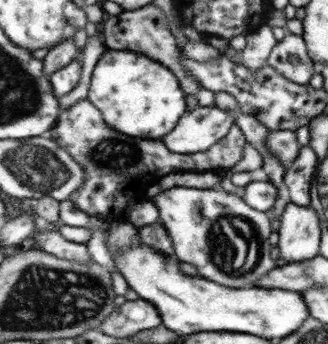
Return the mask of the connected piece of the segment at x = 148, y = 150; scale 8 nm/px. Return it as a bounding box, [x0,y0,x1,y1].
[54,99,247,221]

